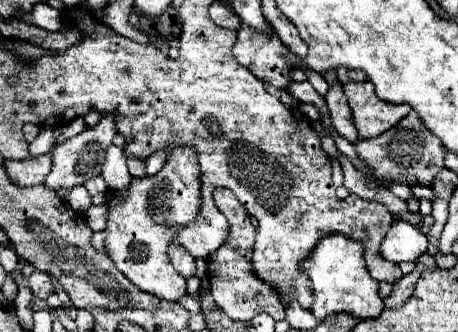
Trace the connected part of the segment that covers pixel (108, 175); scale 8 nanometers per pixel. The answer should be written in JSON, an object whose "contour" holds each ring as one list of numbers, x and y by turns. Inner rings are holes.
{"contour":[[113,144,107,150,101,176,107,184,107,188,109,190,119,190,119,194,123,194,123,190,127,190,127,186,131,184,131,174,127,170,123,150,117,150,117,146,113,146]]}

